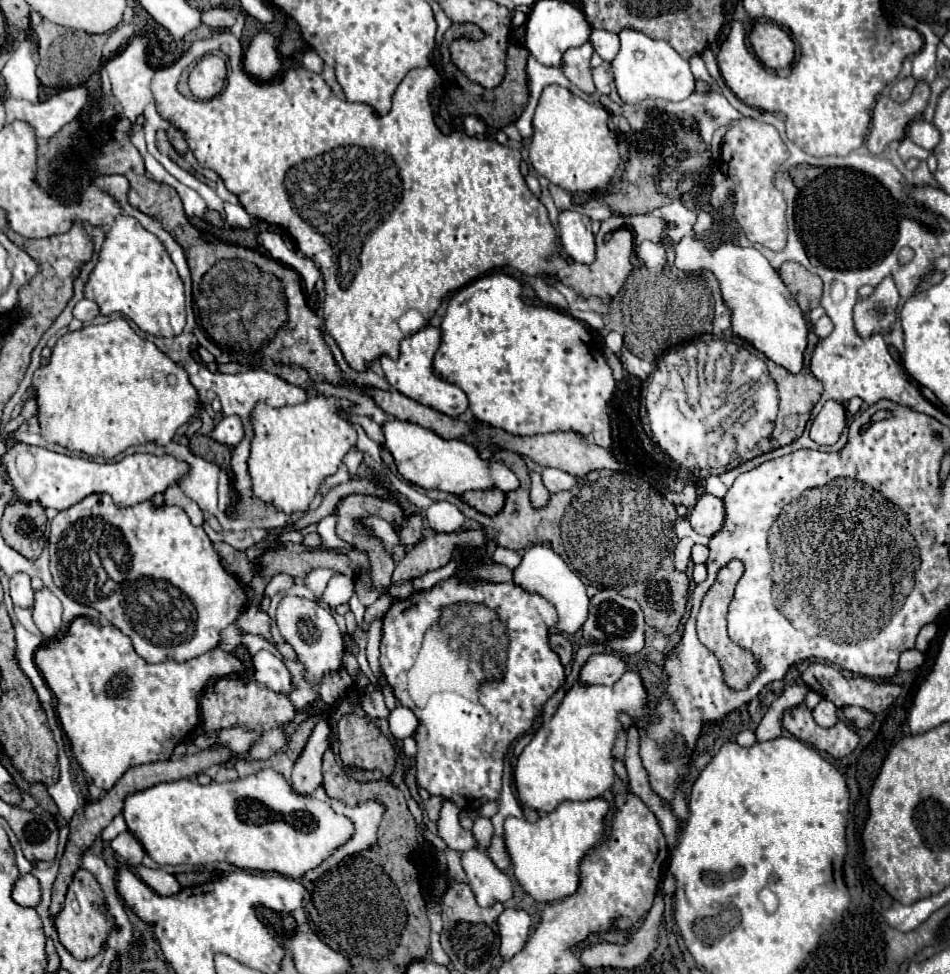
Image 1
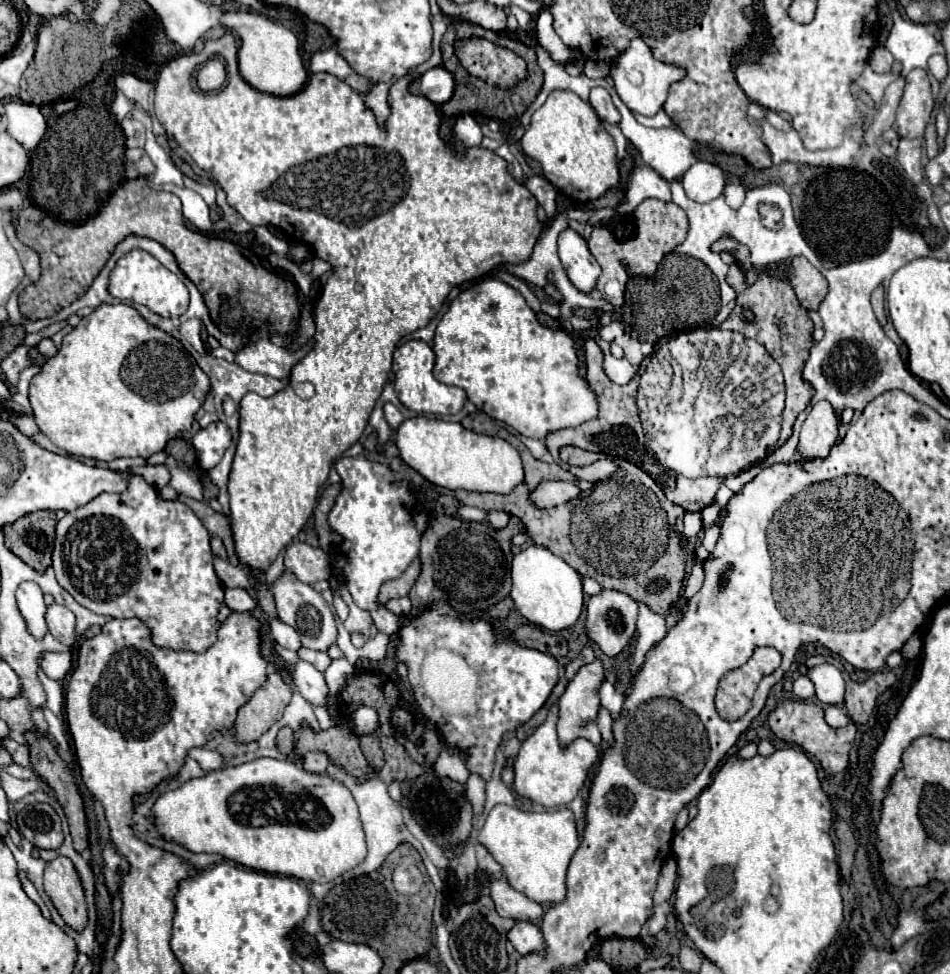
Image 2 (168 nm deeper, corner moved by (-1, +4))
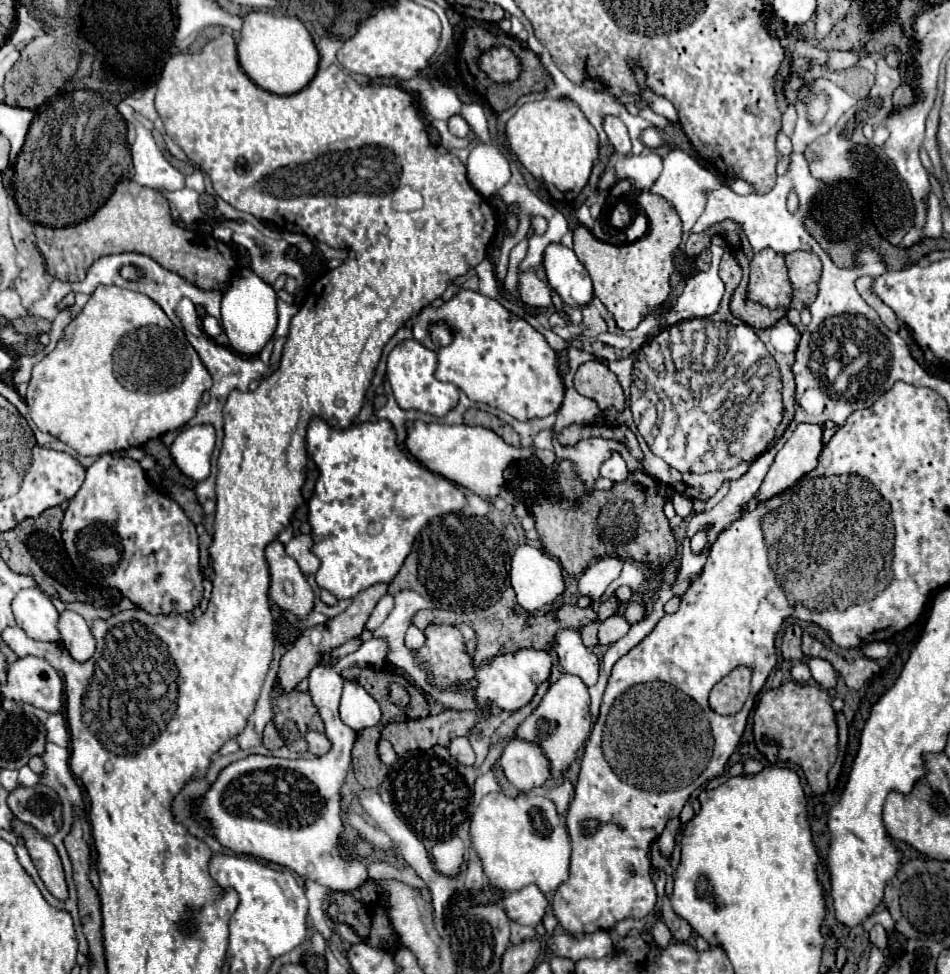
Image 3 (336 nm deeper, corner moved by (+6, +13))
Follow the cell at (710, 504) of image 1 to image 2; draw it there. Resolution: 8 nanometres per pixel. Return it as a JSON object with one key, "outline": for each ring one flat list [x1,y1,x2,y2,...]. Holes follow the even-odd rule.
{"outline":[[711,503,711,505,707,505,703,511,699,511,699,515,701,515,703,529,709,529,709,527,713,527,713,525,719,521,721,507,719,507,719,503]]}

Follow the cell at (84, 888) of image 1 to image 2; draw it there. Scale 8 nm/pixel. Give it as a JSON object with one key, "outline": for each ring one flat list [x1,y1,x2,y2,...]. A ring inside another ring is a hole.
{"outline":[[57,857,47,863,45,867,45,879,43,879,45,893,53,901,55,909,63,917,63,921,75,929,77,933,85,929,89,917,87,917,87,901,83,883,79,879,79,873,75,871,75,865,67,857]]}

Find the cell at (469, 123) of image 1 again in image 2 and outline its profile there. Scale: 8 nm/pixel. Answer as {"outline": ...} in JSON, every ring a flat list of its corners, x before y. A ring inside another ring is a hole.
{"outline":[[471,115,459,117,453,131,455,131,455,137,457,137,465,147,477,147,477,145,481,145,483,133,481,133,479,123,477,123]]}

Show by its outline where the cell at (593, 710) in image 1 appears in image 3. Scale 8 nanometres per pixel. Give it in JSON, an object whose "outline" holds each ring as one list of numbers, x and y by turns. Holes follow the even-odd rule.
{"outline":[[510,740,504,748,500,764,508,782,518,792,540,788,550,778,550,762,542,754,542,748,530,742]]}

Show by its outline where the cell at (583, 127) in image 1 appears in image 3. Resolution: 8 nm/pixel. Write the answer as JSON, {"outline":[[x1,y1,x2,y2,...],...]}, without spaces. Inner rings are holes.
{"outline":[[540,100,540,102,528,102,524,104,508,122,506,122,506,140,520,160,520,164,544,184,548,194,560,202,560,194,564,194,566,200,574,200,584,184,588,182,592,164,598,158,598,134,592,128,592,124,584,118,582,110,570,102,570,100]]}

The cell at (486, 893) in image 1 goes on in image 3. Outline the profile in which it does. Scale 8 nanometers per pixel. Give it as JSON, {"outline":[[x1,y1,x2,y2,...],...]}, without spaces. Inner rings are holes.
{"outline":[[526,886,518,892,510,892,502,898,506,914,510,920,524,924,524,926,538,926,548,908,546,896,540,892,538,886]]}

